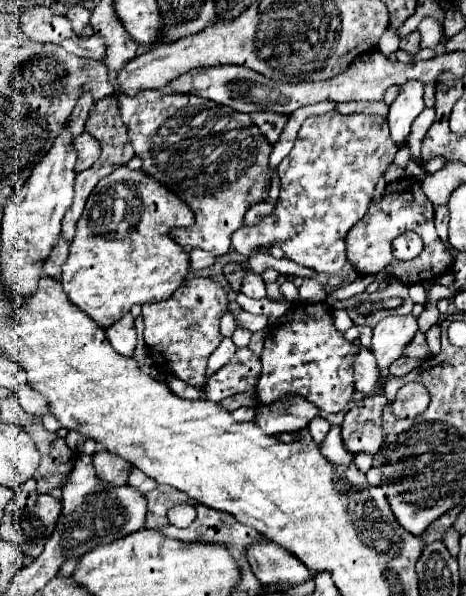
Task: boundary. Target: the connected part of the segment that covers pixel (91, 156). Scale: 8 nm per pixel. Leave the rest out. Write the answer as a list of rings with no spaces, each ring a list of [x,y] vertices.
[[[82,133],[80,137],[74,139],[74,149],[76,149],[76,155],[78,155],[78,161],[76,161],[76,167],[74,167],[76,173],[92,167],[100,157],[100,145],[96,145],[96,139],[88,137],[88,133]]]

